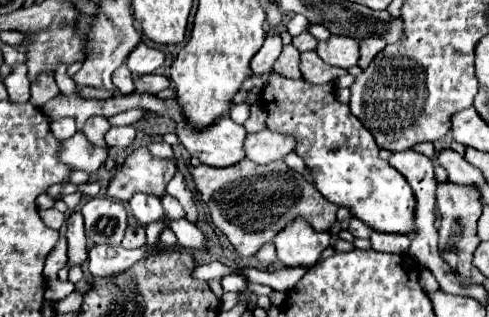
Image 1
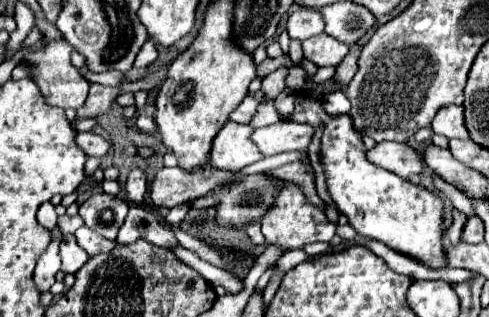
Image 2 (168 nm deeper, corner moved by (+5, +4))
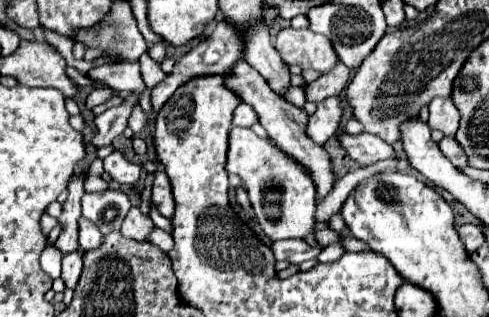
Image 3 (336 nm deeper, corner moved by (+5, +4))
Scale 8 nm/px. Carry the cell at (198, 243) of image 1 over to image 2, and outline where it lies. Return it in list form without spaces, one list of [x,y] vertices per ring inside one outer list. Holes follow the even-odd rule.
[[[132,170],[126,180],[126,196],[130,202],[142,204],[146,194],[146,174],[142,170]]]

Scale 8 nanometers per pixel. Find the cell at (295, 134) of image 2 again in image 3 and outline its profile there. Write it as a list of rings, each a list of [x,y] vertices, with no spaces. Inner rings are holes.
[[[332,96],[326,98],[324,102],[318,104],[318,110],[310,116],[308,122],[308,136],[316,142],[316,144],[324,144],[340,126],[344,116],[344,104],[340,96]]]

